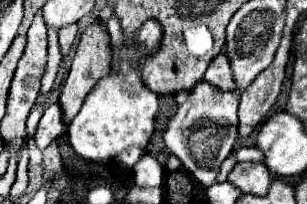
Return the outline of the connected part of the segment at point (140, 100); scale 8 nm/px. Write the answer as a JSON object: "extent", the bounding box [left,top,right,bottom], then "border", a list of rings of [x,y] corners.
{"extent":[69,16,161,162],"border":[[[113,16],[107,22],[107,30],[113,48],[119,50],[119,62],[111,70],[111,74],[97,82],[97,86],[85,98],[79,114],[69,124],[69,142],[73,150],[81,158],[95,162],[107,162],[129,146],[147,146],[149,138],[155,132],[155,114],[159,108],[157,94],[151,92],[141,80],[139,62],[161,46],[161,24],[157,20],[147,20],[139,30],[133,32],[131,40],[127,40],[121,30],[119,18]]]}

